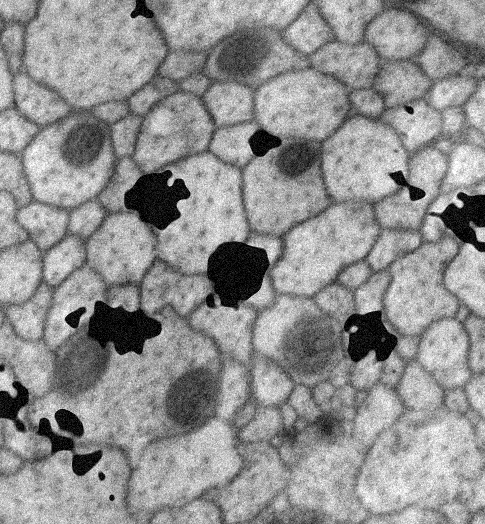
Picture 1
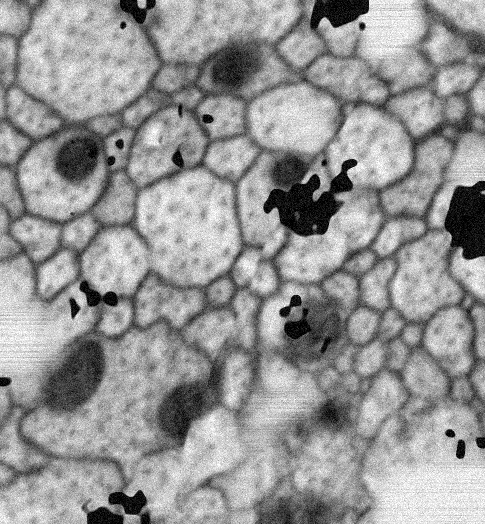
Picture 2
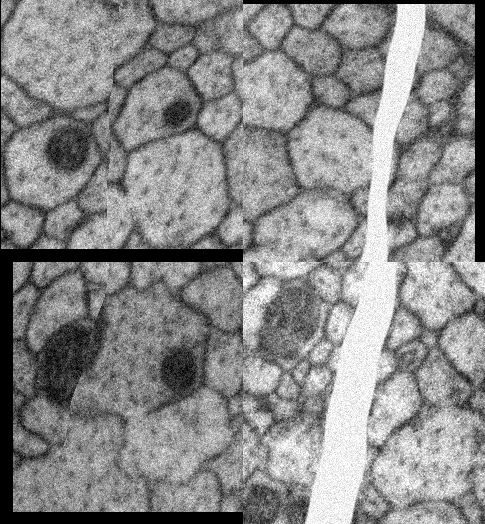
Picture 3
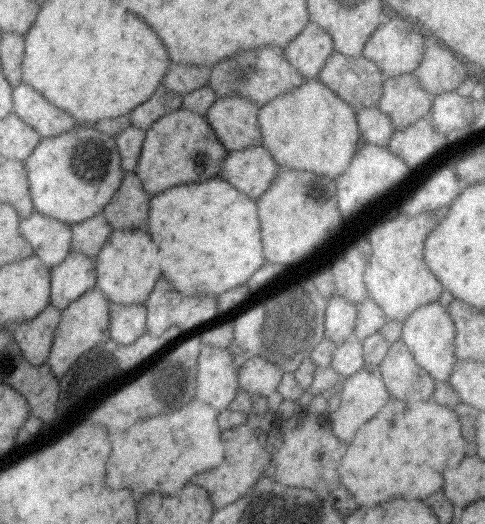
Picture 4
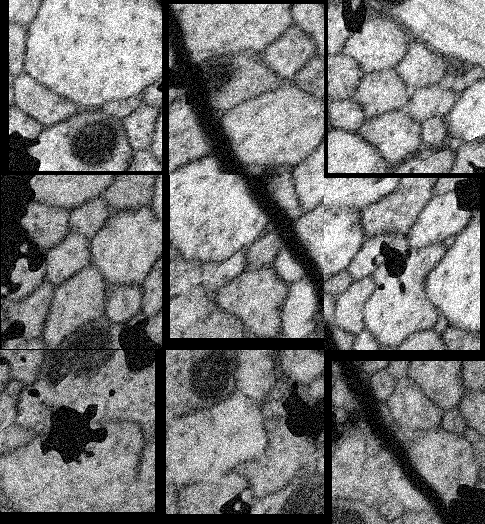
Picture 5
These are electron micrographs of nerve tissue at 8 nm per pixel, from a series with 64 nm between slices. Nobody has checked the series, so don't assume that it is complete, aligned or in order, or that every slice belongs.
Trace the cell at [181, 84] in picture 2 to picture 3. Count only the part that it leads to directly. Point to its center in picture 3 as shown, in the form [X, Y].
[167, 39]

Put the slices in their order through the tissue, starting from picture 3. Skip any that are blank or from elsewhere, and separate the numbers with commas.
3, 4, 5, 2, 1

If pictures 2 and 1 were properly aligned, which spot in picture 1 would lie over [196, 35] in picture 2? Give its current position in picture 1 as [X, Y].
[202, 22]

